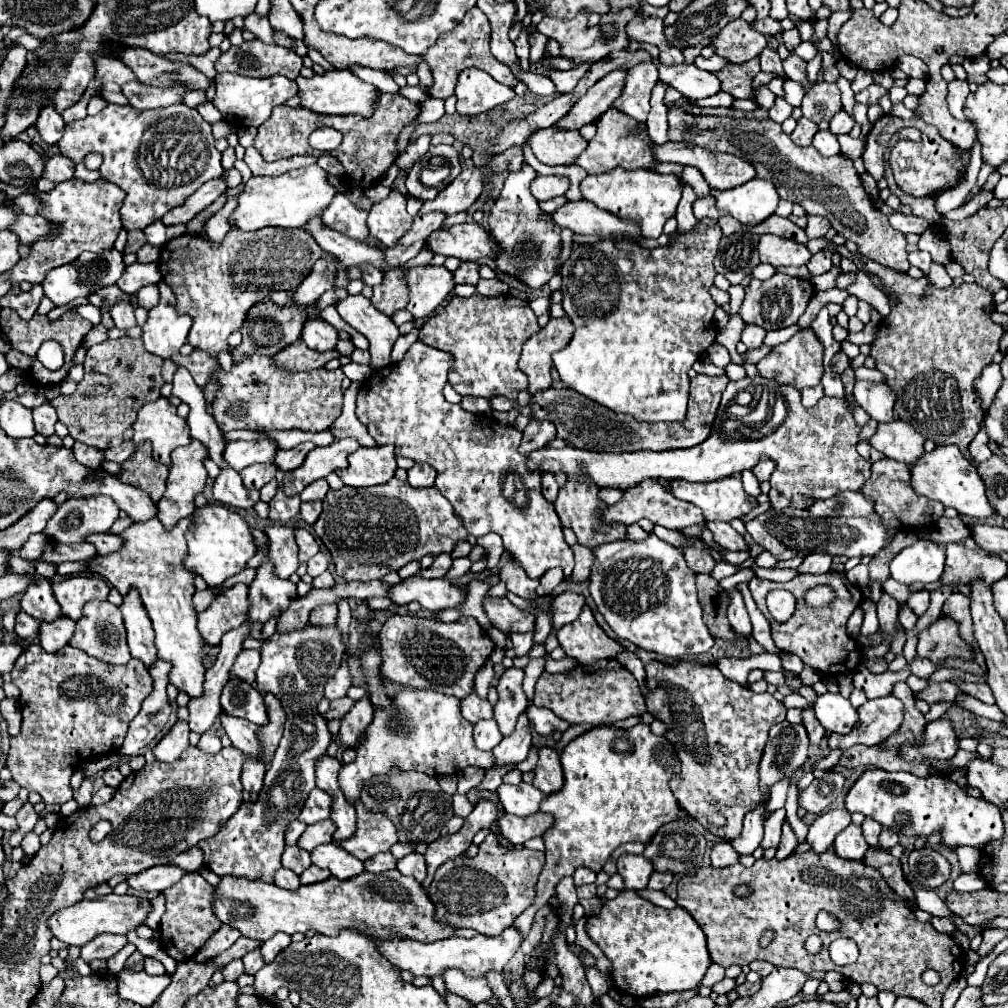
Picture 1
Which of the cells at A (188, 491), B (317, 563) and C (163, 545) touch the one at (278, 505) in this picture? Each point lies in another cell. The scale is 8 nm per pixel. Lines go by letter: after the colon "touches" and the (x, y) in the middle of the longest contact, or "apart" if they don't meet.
A: apart
B: apart
C: apart

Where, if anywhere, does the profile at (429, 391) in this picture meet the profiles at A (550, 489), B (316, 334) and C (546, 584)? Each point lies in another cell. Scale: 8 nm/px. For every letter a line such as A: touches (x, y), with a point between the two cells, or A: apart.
A: touches (541, 491)
B: apart
C: touches (553, 568)

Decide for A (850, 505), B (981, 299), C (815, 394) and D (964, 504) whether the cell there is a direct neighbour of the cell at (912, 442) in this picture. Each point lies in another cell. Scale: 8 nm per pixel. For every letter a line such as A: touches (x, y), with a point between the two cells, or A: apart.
A: apart
B: touches (912, 426)
C: apart
D: touches (917, 459)

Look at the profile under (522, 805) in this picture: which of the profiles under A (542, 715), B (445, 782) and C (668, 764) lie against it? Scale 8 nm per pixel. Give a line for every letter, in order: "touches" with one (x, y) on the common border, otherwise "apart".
A: apart
B: apart
C: touches (539, 802)

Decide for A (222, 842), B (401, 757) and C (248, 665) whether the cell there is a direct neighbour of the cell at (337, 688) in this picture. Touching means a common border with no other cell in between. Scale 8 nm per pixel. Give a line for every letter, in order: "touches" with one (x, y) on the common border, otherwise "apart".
A: touches (333, 674)
B: apart
C: apart

